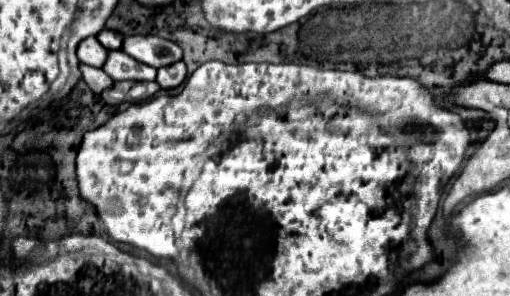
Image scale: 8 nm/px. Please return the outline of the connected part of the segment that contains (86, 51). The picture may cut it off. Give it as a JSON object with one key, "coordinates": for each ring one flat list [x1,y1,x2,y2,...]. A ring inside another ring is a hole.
{"coordinates":[[86,38,78,46,78,58,80,58,82,64,88,64,88,66,94,66,94,68,102,68,106,58,108,58,108,50,96,38]]}

